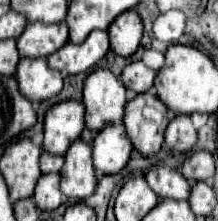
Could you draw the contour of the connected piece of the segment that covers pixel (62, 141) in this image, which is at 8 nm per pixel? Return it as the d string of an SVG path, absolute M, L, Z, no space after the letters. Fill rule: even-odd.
M64 101L46 111L44 117L44 151L64 157L72 141L80 137L84 129L84 105L76 101Z

